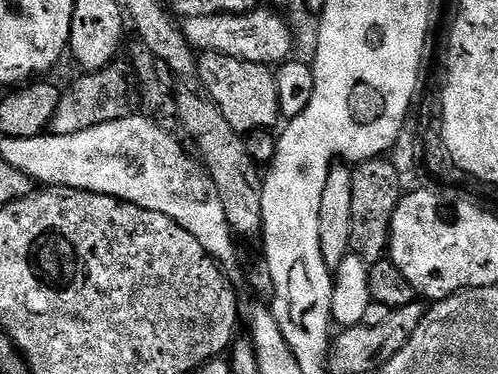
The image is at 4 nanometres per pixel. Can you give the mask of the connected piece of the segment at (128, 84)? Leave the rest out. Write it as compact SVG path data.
M122 61L109 63L99 71L79 74L79 79L63 90L60 105L54 114L49 130L55 135L84 133L96 125L108 125L108 121L120 121L136 107L136 84Z

